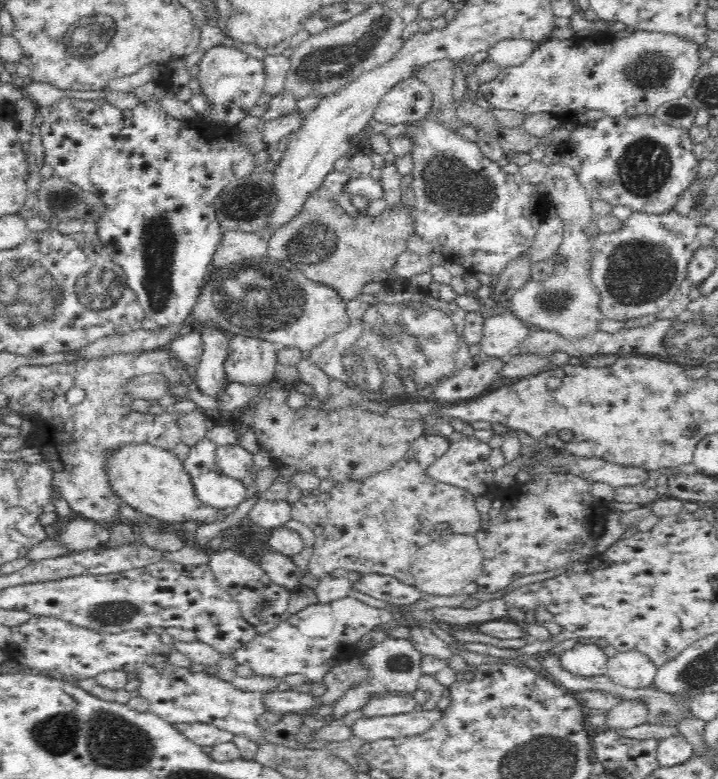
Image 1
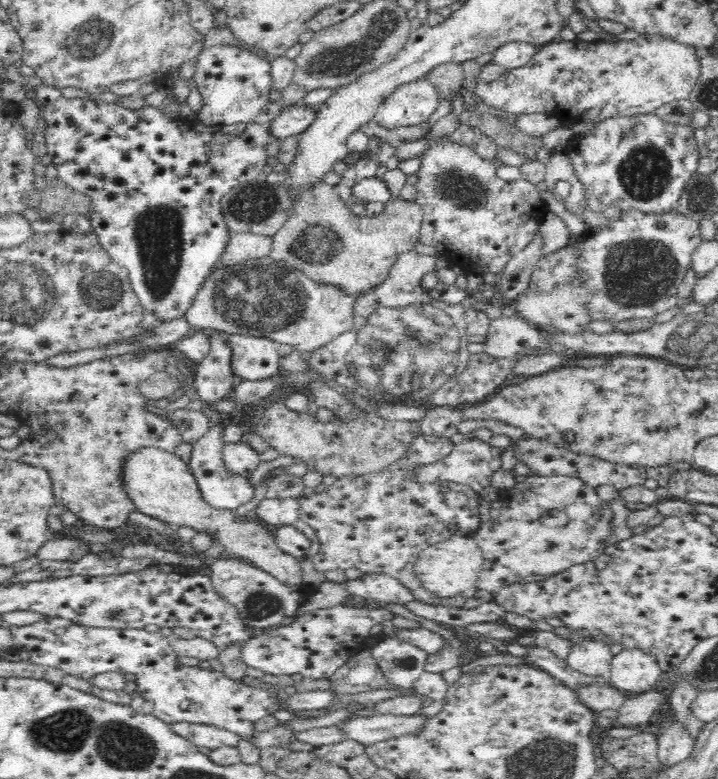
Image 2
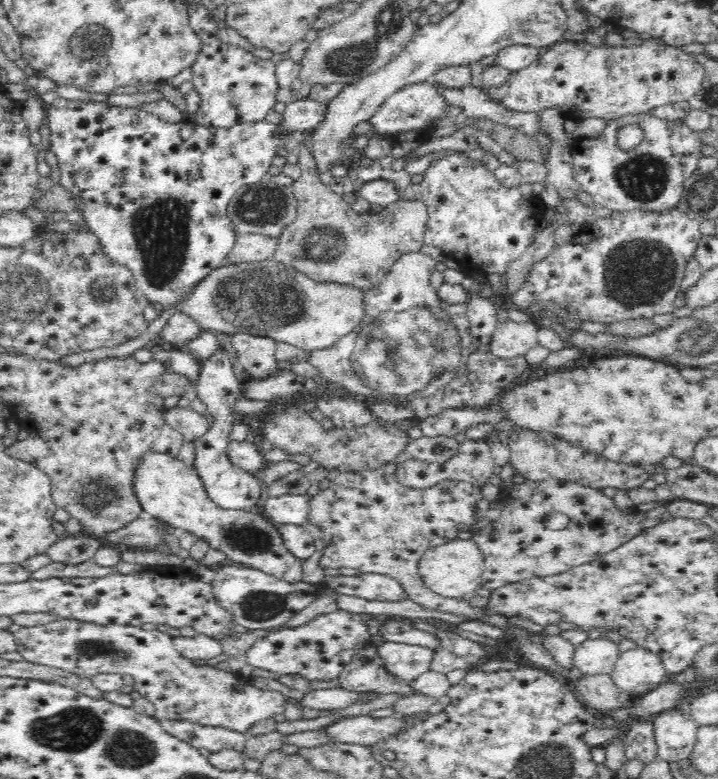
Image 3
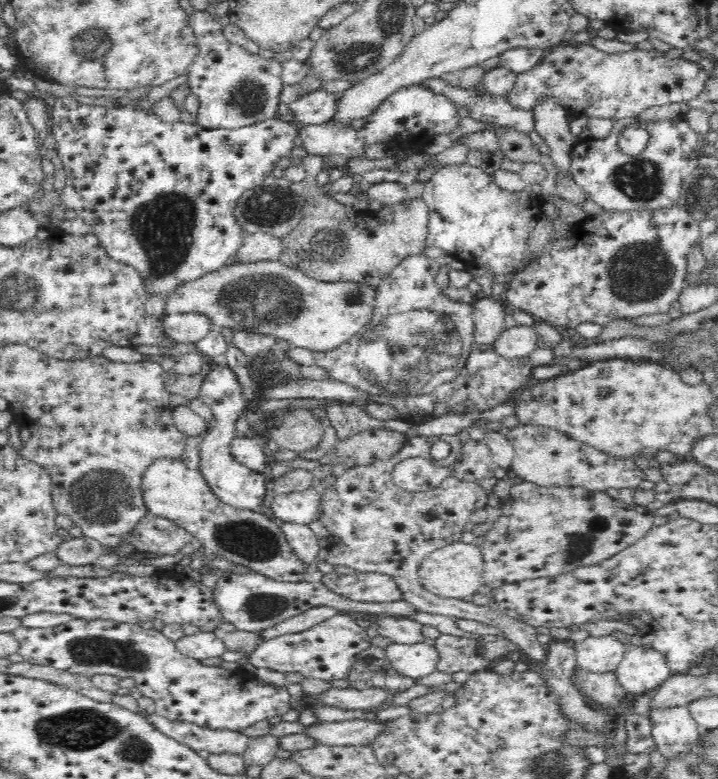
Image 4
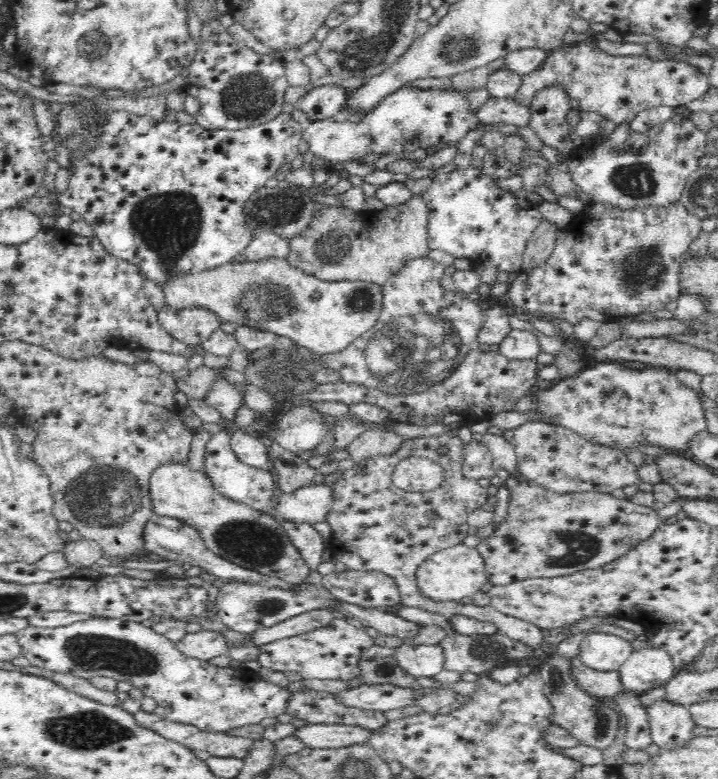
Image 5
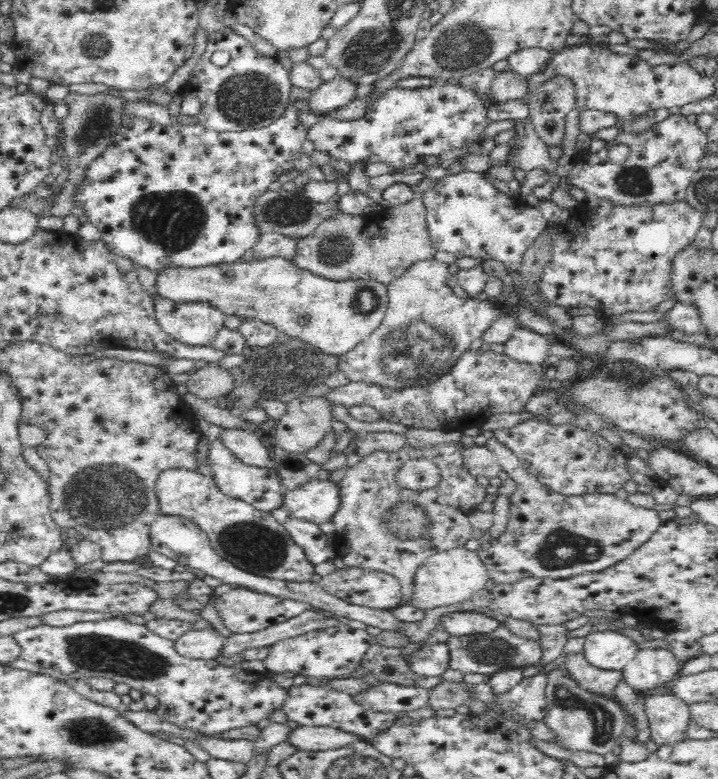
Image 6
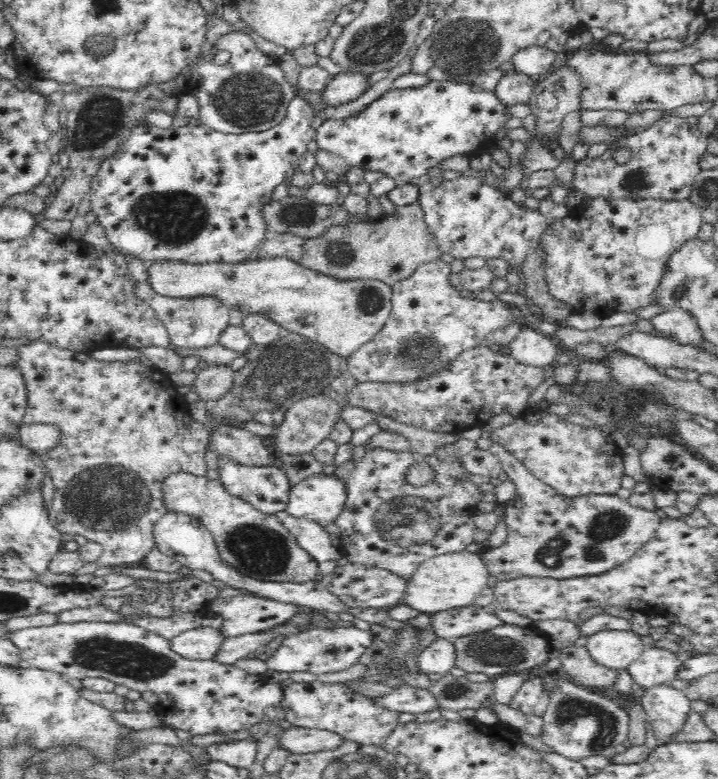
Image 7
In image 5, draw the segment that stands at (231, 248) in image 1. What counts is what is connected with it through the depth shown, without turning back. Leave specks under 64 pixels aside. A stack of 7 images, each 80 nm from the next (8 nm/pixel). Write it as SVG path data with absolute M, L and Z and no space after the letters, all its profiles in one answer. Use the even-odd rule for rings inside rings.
M270 231L253 235L239 259L257 261L269 258L285 259L289 251L289 239Z

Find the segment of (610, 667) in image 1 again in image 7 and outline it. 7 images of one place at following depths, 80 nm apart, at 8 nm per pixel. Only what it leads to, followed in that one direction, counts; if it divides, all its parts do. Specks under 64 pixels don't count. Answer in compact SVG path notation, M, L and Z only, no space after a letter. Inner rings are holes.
M651 647L645 648L626 669L636 686L650 689L677 678L682 664L680 655L661 647Z

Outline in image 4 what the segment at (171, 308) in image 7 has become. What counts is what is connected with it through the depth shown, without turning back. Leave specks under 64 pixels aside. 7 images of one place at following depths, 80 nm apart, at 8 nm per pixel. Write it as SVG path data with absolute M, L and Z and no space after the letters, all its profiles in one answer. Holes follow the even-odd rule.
M195 313L172 314L164 320L162 328L166 337L176 344L196 344L212 331L208 318Z

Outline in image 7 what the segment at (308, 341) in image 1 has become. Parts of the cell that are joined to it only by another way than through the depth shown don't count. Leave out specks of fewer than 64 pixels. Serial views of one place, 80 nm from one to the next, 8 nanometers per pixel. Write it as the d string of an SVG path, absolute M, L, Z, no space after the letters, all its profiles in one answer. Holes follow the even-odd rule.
M286 257L241 263L186 264L158 260L147 265L148 282L164 297L213 297L230 312L264 315L280 326L279 337L298 334L341 357L370 342L386 324L392 310L391 286L376 279L345 280L324 276Z

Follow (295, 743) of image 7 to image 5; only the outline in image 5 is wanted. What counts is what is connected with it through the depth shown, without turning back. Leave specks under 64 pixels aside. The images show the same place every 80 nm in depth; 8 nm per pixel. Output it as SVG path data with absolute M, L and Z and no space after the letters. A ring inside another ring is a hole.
M308 723L294 735L308 747L343 747L368 743L373 730L362 725Z

